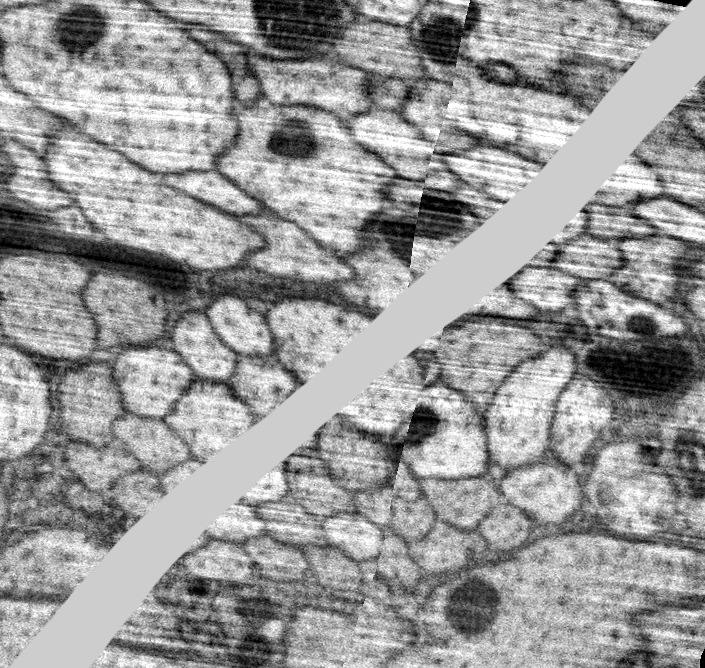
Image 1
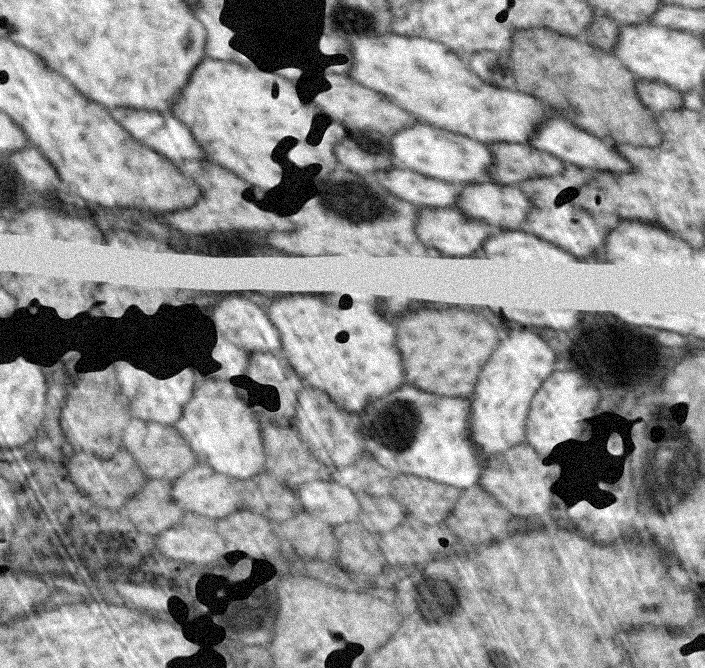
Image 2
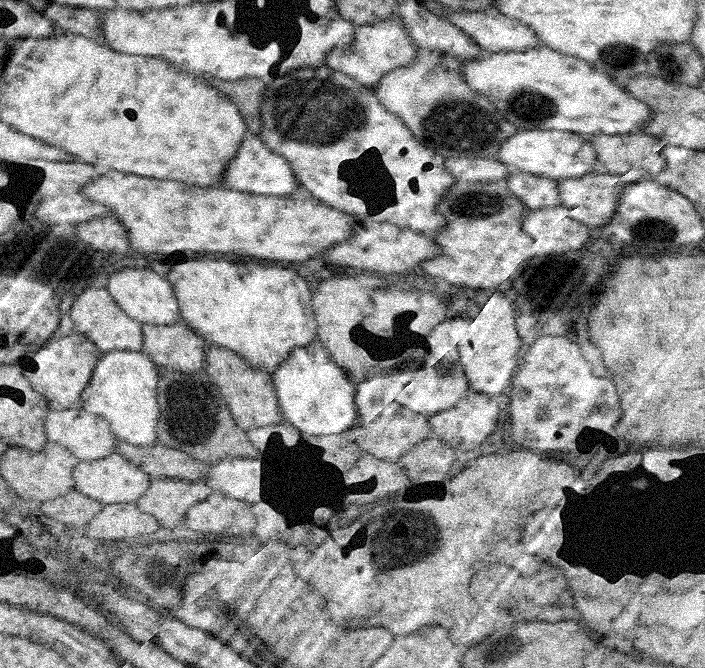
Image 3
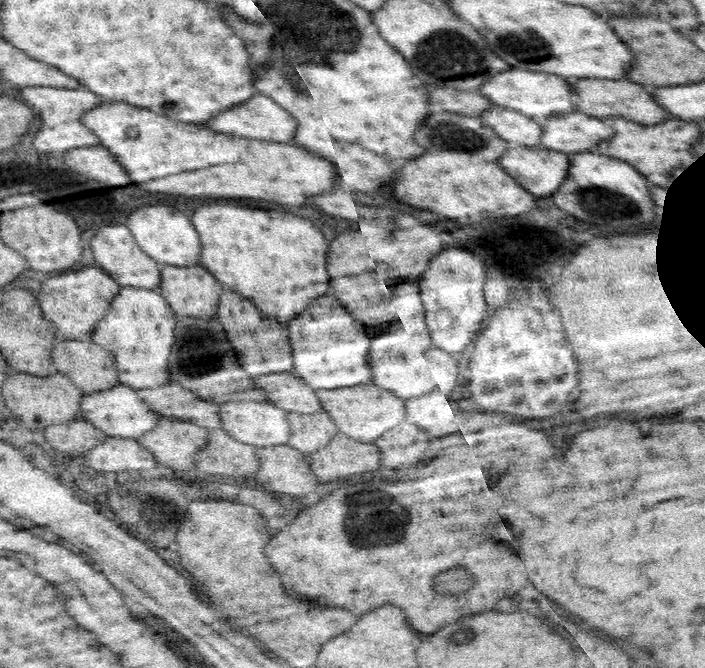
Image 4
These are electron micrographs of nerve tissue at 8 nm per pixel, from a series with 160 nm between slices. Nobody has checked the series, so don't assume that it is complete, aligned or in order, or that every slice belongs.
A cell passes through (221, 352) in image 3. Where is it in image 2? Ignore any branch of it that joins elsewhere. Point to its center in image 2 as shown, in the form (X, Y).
(332, 433)

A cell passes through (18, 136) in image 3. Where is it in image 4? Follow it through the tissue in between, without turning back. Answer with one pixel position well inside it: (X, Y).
(16, 66)

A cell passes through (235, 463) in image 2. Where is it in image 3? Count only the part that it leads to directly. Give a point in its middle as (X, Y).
(123, 390)

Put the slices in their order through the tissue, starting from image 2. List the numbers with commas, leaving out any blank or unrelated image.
2, 1, 4, 3

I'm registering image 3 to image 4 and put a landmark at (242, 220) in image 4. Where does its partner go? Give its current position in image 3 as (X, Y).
(229, 278)

